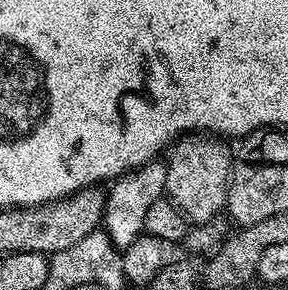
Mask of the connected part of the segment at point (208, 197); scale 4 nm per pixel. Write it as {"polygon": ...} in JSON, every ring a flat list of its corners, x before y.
{"polygon":[[185,134,172,145,168,153,169,160,165,164,167,182,165,196,177,207,178,212,185,217,190,225,200,226,216,221,217,215,226,211,225,200,229,196,229,176,233,173,234,153,224,139,213,134]]}

